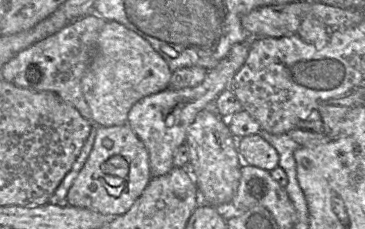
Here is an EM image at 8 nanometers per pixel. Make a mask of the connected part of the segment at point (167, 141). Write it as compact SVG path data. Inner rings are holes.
M245 42L235 44L204 80L195 87L184 89L165 89L137 101L128 114L128 124L144 143L150 160L152 178L167 174L174 168L173 156L177 148L186 142L187 131L197 114L213 105L217 96L229 88L235 73L246 60L249 45Z

